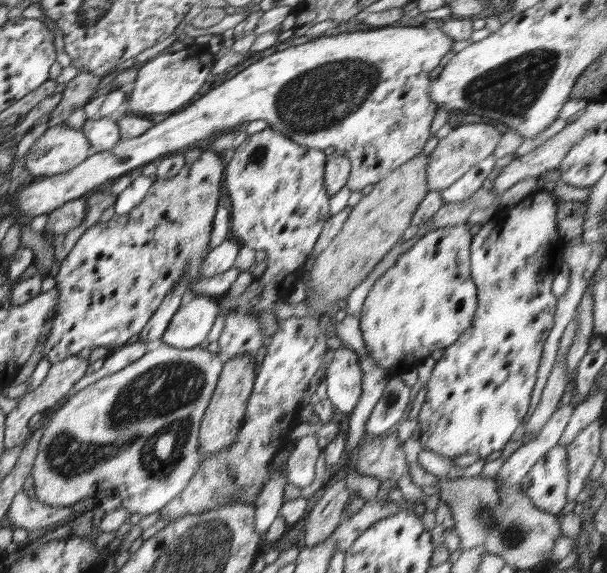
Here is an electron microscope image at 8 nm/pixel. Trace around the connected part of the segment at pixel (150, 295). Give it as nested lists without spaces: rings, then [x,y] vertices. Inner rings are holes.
[[[209,149],[190,167],[183,167],[176,177],[154,181],[144,199],[134,209],[122,215],[115,214],[106,223],[96,223],[84,231],[70,253],[61,261],[55,276],[56,289],[60,290],[60,295],[55,305],[53,324],[44,344],[43,358],[53,364],[78,354],[86,347],[121,347],[132,335],[140,333],[162,300],[185,275],[189,277],[187,294],[191,296],[220,298],[227,293],[231,283],[242,272],[238,268],[232,266],[214,277],[199,277],[206,254],[207,237],[211,234],[218,207],[224,168],[220,154]]]

